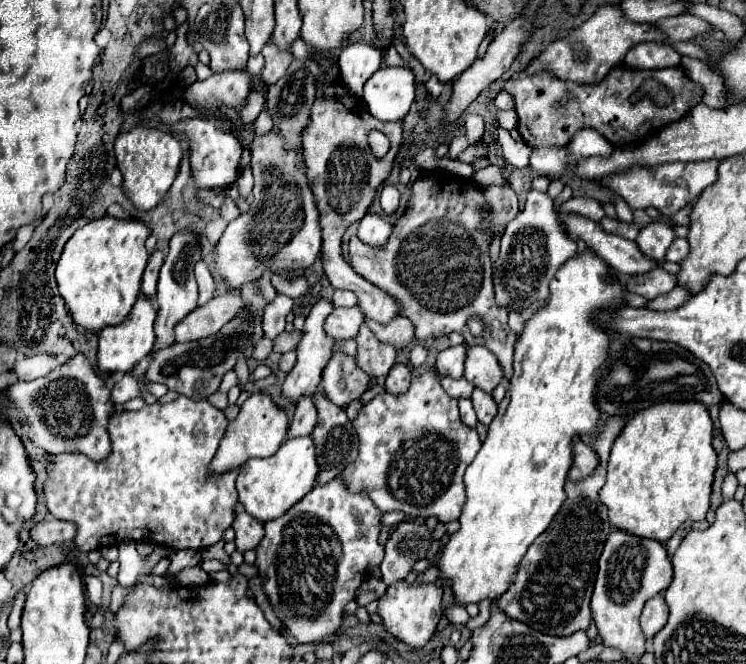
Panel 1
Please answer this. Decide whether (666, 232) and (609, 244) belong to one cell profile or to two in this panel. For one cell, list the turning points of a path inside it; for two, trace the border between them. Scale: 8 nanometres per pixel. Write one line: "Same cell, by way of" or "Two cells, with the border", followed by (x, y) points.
Two cells, with the border (635, 241), (638, 244), (638, 247), (640, 247), (640, 249), (648, 257), (651, 257), (652, 259), (661, 262)

